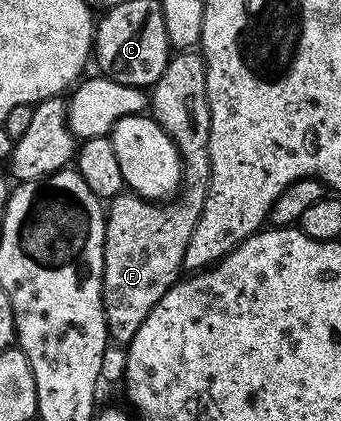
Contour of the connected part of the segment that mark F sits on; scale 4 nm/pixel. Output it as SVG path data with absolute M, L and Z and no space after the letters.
M178 51L171 56L170 62L164 67L164 75L160 75L158 82L149 90L148 113L149 116L153 117L156 123L160 123L160 127L171 137L174 141L174 146L178 149L178 153L182 156L182 183L180 192L177 196L167 200L165 203L148 201L145 197L140 197L136 193L123 191L105 206L106 234L104 235L102 302L104 303L104 311L106 312L106 327L110 330L110 341L114 343L119 341L119 343L122 344L122 347L129 346L130 340L136 335L136 331L140 331L144 319L148 319L152 307L156 307L156 303L160 303L160 299L163 295L174 286L175 281L179 280L180 274L183 272L182 264L184 263L184 251L188 251L188 239L192 239L192 231L196 231L196 223L204 211L204 199L206 198L206 192L210 186L210 108L208 107L208 99L206 98L206 61L202 57L201 52Z

